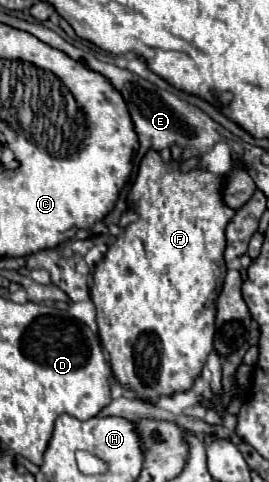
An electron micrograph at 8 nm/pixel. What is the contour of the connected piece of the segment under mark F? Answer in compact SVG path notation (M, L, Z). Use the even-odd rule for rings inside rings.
M148 152L144 156L144 160L140 162L140 168L138 168L138 178L132 186L132 192L130 192L130 204L136 208L138 212L138 220L134 224L130 224L126 228L126 232L122 236L118 236L118 240L114 242L114 246L108 248L104 260L94 268L94 286L90 290L90 298L96 306L96 322L98 322L98 334L100 334L100 340L102 340L102 346L104 350L108 352L110 356L110 364L112 364L112 376L124 386L124 388L130 388L138 394L140 400L144 402L154 402L156 398L160 396L172 396L176 392L186 392L192 388L194 380L200 376L202 372L202 366L212 350L212 340L214 340L214 316L216 316L216 298L218 298L218 292L222 290L222 284L224 284L224 278L226 278L226 264L224 264L224 246L226 246L226 236L224 236L224 230L226 230L226 224L230 222L230 218L234 216L234 210L230 210L224 202L222 202L222 176L216 176L216 174L210 174L208 170L204 168L196 168L188 174L182 174L180 172L180 162L170 162L166 164L162 160L162 156L158 152Z

